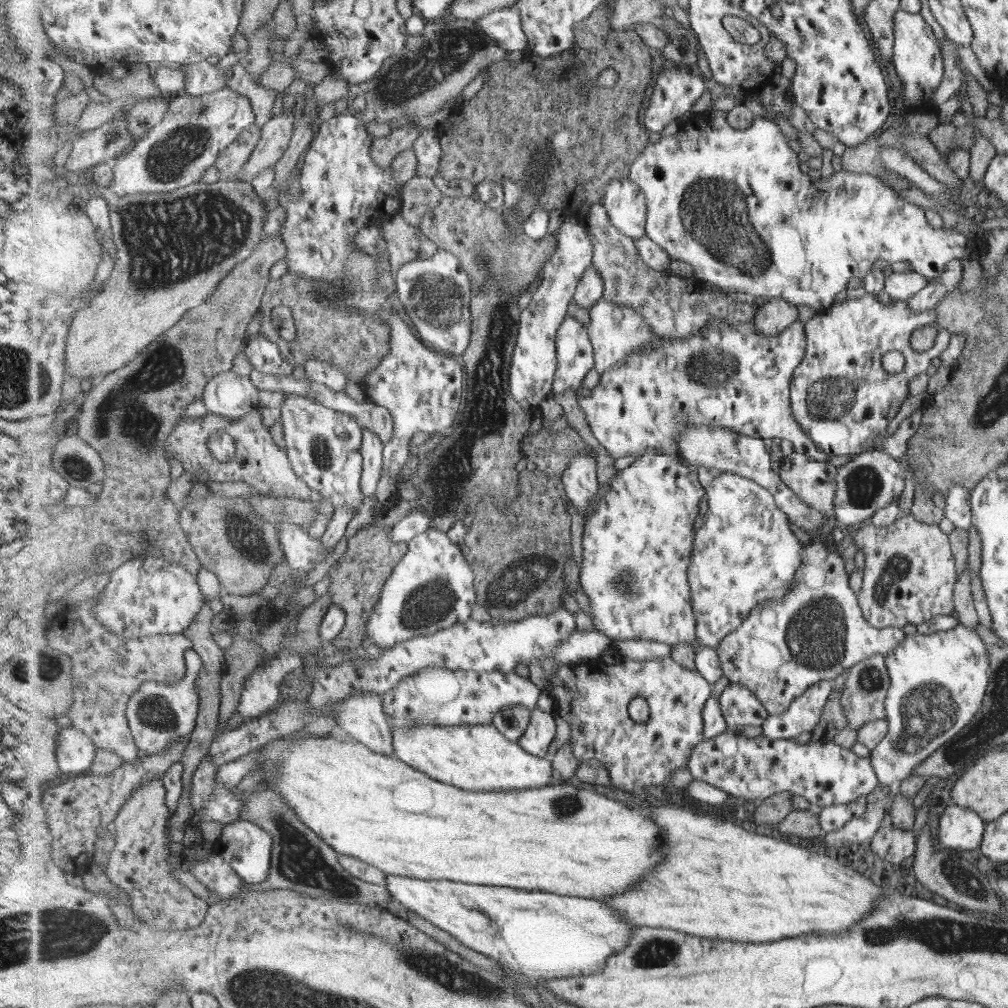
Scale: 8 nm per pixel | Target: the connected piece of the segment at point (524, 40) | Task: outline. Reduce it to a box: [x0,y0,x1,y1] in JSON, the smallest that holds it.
[477,7,529,52]

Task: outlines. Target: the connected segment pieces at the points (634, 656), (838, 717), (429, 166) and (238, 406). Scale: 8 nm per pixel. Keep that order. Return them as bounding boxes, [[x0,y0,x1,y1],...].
[[611,640,672,661],[809,688,848,743],[411,129,443,178],[204,371,259,418]]

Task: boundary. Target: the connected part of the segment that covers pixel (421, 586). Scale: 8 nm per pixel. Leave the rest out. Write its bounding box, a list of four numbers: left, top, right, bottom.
[367,528,477,653]

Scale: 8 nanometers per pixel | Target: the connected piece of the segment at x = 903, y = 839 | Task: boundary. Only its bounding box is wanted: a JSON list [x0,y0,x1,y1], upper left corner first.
[873,819,915,865]

